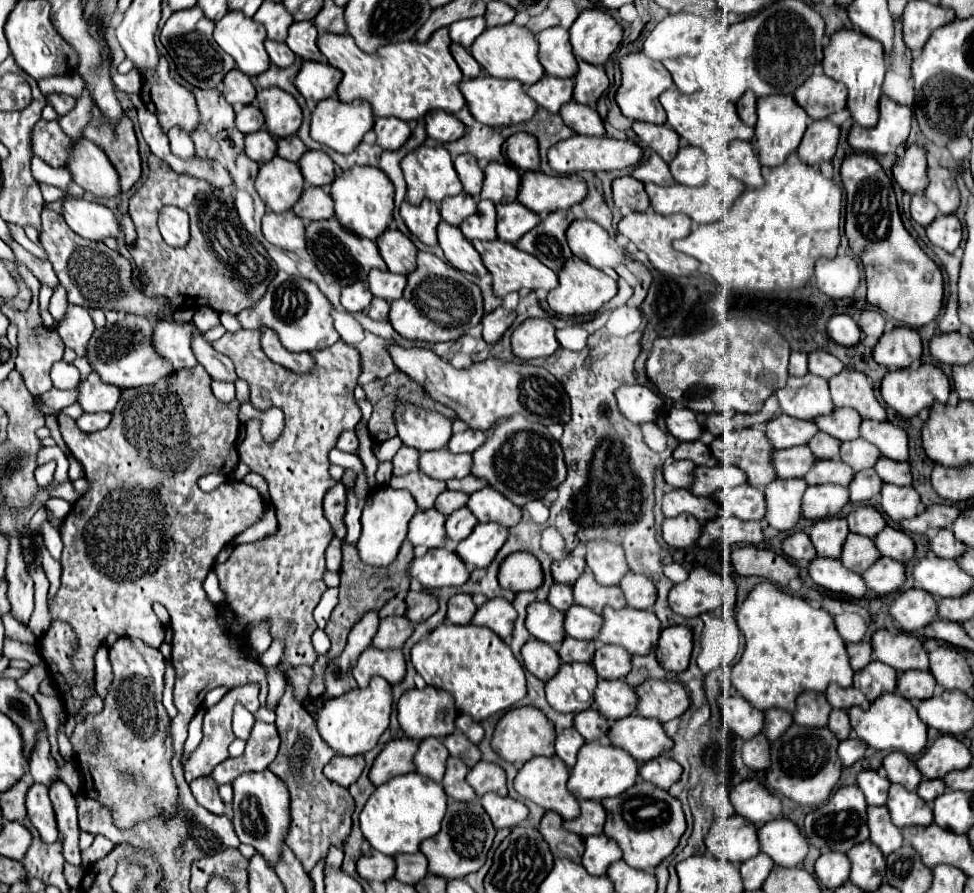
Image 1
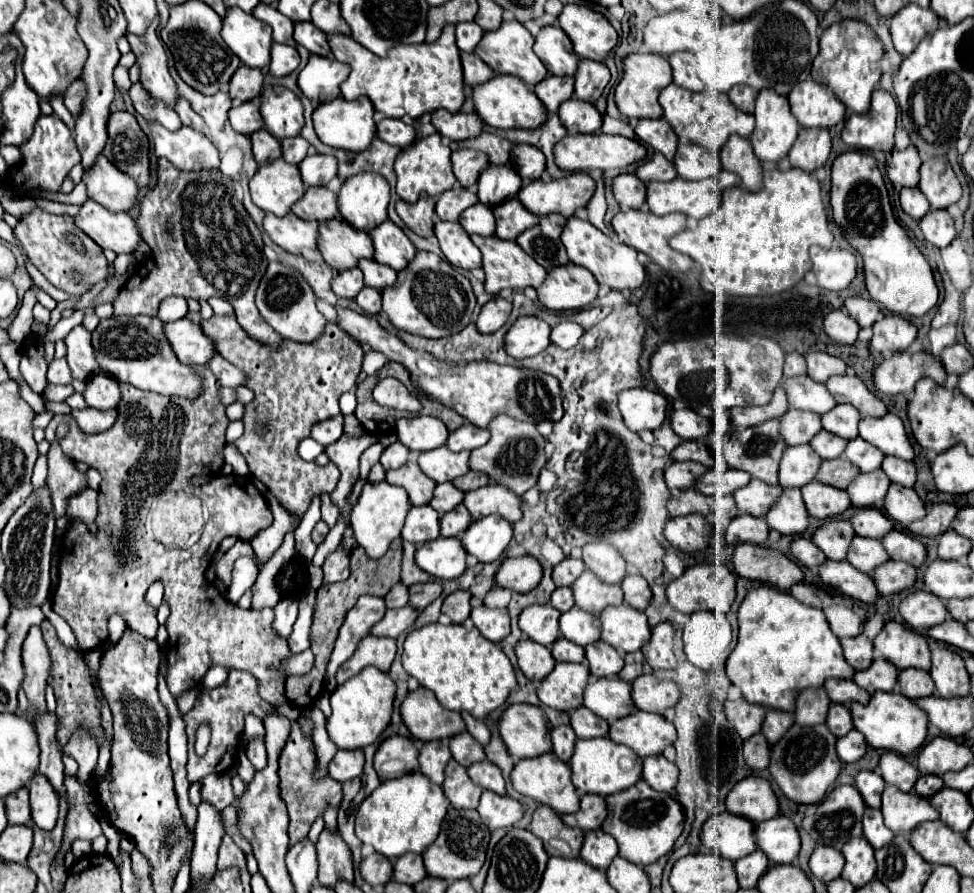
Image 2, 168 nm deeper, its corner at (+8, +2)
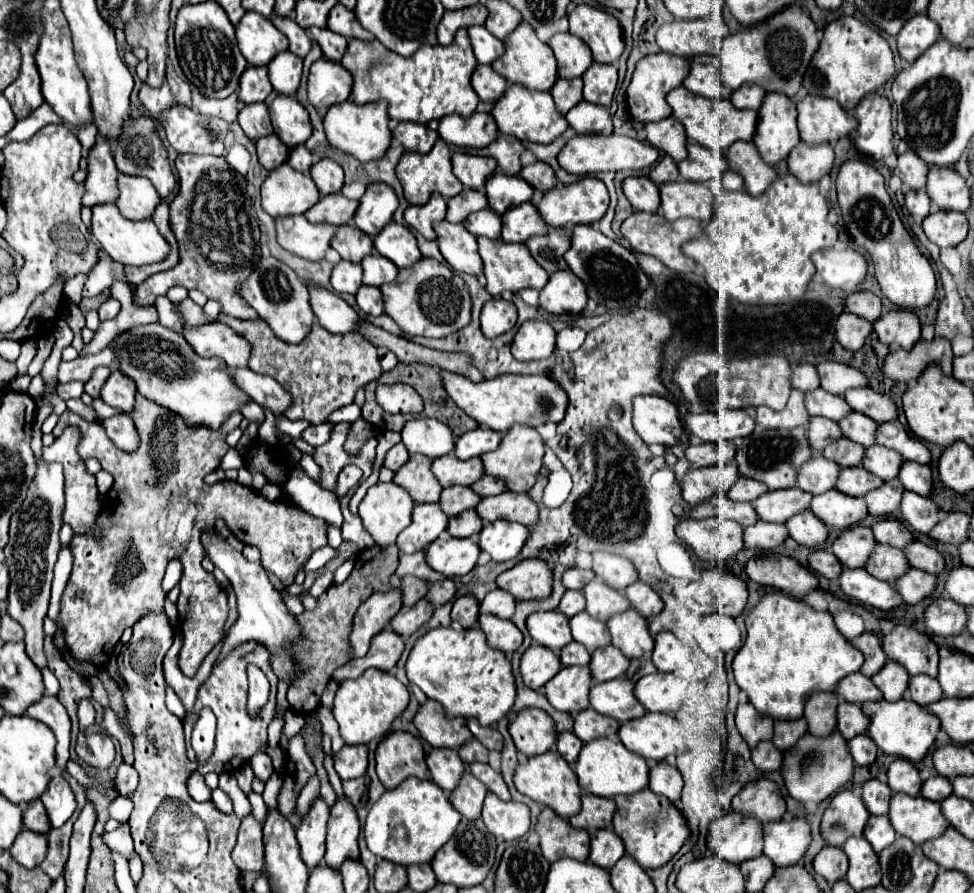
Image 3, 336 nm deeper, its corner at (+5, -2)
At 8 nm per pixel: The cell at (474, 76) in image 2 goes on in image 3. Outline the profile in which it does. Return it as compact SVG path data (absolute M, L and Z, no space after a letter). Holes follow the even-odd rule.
M478 65L472 75L472 87L482 101L496 101L506 91L506 79L490 65Z

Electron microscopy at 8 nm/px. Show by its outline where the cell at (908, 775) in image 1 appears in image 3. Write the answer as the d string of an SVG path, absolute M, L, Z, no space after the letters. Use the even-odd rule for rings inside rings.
M896 759L888 767L888 787L896 793L906 793L906 795L920 795L922 781L918 777L918 769L906 761L906 759Z

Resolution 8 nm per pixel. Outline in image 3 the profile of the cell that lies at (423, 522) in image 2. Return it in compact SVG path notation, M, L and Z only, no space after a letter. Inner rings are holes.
M438 503L416 505L412 513L412 523L398 535L396 545L402 553L425 550L432 541L440 537L446 525L448 525L448 517L442 513Z

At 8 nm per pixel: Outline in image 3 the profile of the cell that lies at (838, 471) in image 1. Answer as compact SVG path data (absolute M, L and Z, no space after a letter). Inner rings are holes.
M862 465L844 467L836 481L836 489L850 497L862 497L862 493L868 493L870 489L876 489L878 485L882 485L882 481L874 477L870 471L866 471Z

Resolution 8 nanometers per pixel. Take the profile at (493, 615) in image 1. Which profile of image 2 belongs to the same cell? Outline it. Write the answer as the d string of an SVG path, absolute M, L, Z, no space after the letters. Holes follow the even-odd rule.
M481 605L471 611L471 621L481 631L481 635L493 643L501 643L511 633L507 609L491 609Z

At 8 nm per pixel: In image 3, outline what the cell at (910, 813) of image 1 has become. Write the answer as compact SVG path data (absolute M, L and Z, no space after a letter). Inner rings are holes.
M904 793L892 795L888 817L898 835L908 837L918 845L940 837L950 825L940 811L940 803L926 801L924 797L910 797Z

